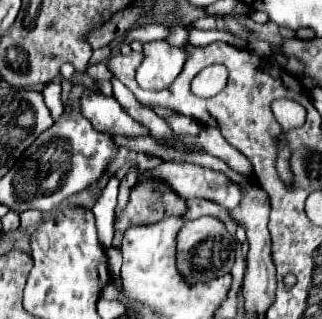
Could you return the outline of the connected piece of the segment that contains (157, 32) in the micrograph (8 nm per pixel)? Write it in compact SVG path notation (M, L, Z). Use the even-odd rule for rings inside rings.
M149 23L149 25L143 25L143 27L137 27L137 29L131 29L125 37L125 43L137 39L141 43L145 41L155 41L155 39L167 39L171 35L169 27L167 25L157 25L157 23Z

